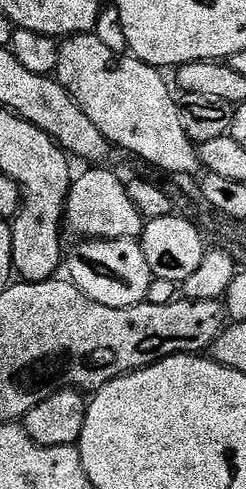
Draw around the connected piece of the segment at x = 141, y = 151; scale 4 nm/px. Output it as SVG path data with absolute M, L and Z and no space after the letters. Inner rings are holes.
M78 34L62 39L60 41L61 49L59 50L59 66L57 67L55 78L67 90L67 94L71 94L73 101L83 110L83 114L87 114L87 118L91 118L91 122L95 122L95 126L109 139L109 143L114 149L130 152L133 156L138 156L141 160L146 160L149 164L154 164L161 172L170 172L173 176L189 176L193 171L201 168L201 157L198 149L192 140L183 130L183 122L181 121L181 109L179 107L178 97L169 93L169 84L164 80L162 73L158 69L153 68L149 64L145 64L136 58L128 58L129 60L120 60L103 41L97 37L97 34Z

